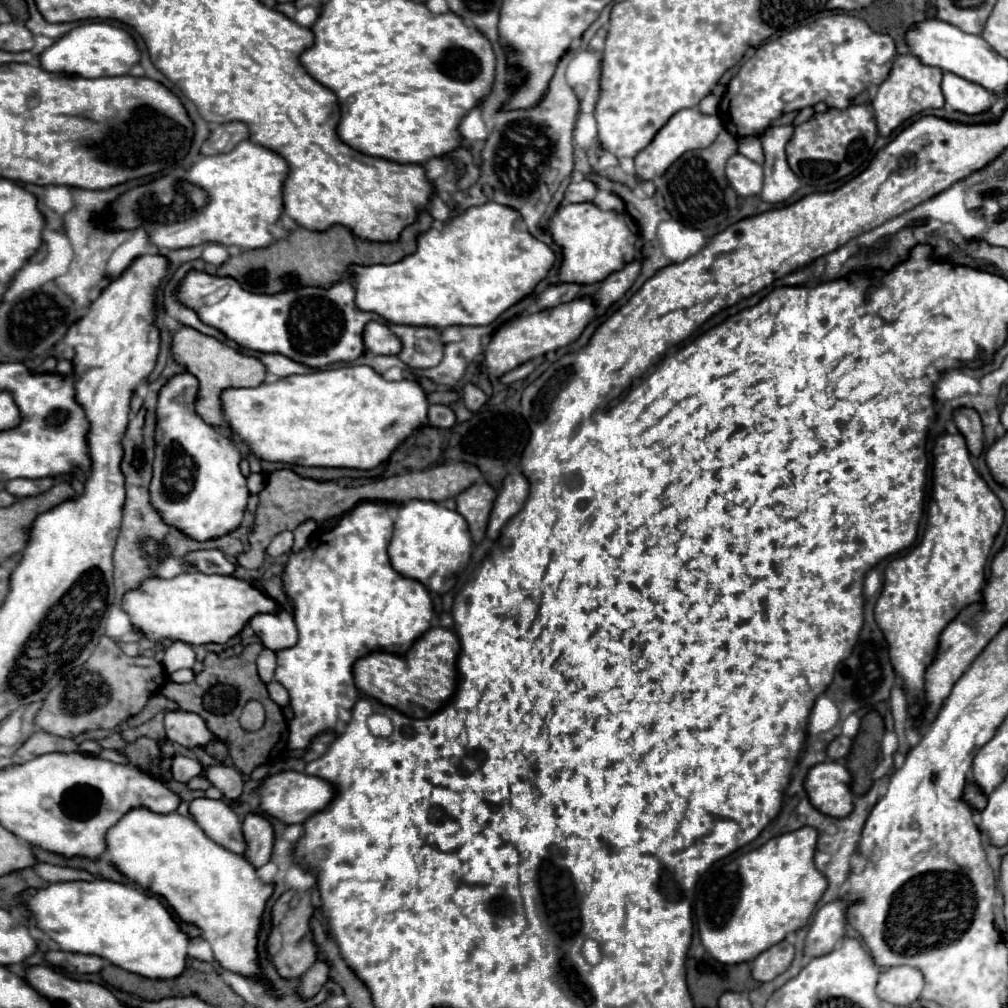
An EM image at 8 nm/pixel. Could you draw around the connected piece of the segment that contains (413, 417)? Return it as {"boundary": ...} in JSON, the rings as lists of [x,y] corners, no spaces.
{"boundary":[[[343,366],[333,370],[315,370],[279,378],[266,373],[263,384],[255,388],[225,388],[219,396],[221,416],[229,432],[245,442],[251,454],[267,462],[289,462],[299,466],[359,468],[369,470],[385,462],[393,450],[419,426],[427,426],[429,402],[421,386],[413,380],[387,382],[369,366]]]}

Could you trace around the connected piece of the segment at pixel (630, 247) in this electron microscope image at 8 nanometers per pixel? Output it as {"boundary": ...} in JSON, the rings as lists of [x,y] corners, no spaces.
{"boundary":[[[589,202],[563,204],[549,222],[549,234],[563,252],[557,274],[559,284],[595,284],[605,280],[609,274],[621,270],[637,258],[637,244],[641,242],[641,236],[627,226],[623,214],[599,210]]]}

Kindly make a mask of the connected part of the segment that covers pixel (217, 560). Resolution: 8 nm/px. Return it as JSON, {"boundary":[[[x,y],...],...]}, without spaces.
{"boundary":[[[197,550],[189,552],[185,556],[189,566],[197,568],[203,574],[223,574],[223,576],[233,576],[237,570],[237,564],[229,562],[219,550]]]}

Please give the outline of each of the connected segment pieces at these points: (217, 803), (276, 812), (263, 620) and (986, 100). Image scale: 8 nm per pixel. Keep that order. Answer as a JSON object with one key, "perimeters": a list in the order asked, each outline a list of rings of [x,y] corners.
{"perimeters":[[[[195,798],[189,804],[189,814],[213,842],[235,854],[245,854],[241,822],[229,804],[223,800]]],[[[285,770],[285,772],[277,772],[273,776],[267,776],[257,788],[255,794],[259,794],[259,808],[285,822],[285,824],[301,824],[305,822],[313,812],[321,812],[321,808],[325,808],[325,804],[329,804],[329,796],[333,796],[333,788],[329,788],[329,784],[325,784],[325,780],[315,778],[315,776],[305,776],[303,772],[295,772],[295,770]]],[[[281,604],[275,606],[275,612],[255,614],[249,620],[249,626],[261,638],[263,646],[275,652],[277,648],[291,648],[293,644],[297,644],[297,628],[293,616]]],[[[945,72],[941,88],[943,88],[945,102],[955,112],[975,116],[991,110],[991,94],[977,84],[969,84],[969,80],[961,76],[953,76],[951,72]]]]}

